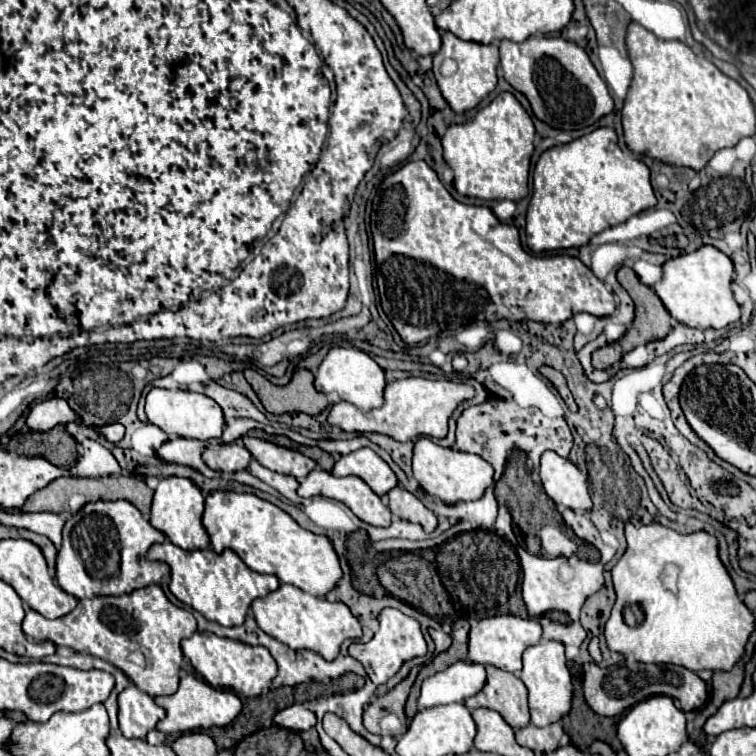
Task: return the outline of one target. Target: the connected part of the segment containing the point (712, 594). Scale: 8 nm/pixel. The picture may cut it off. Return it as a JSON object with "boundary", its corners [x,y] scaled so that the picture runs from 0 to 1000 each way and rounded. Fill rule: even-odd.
{"boundary":[[[827,693],[829,728],[821,741],[811,749],[808,762],[816,783],[816,794],[808,810],[808,817],[800,828],[800,844],[808,862],[837,865],[845,876],[864,878],[898,878],[917,889],[930,884],[938,886],[967,886],[972,876],[983,868],[988,844],[993,841],[999,825],[988,802],[978,794],[970,767],[964,765],[959,749],[948,735],[948,712],[935,704],[898,706],[874,693],[858,693],[840,698]],[[843,796],[851,804],[851,825],[835,831],[824,820],[827,799]]]}

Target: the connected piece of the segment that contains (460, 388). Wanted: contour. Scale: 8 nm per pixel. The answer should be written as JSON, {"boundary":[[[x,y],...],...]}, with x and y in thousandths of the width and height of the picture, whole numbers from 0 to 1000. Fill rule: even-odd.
{"boundary":[[[533,500],[512,508],[509,513],[509,534],[504,540],[480,548],[472,537],[462,532],[448,532],[438,540],[433,558],[438,563],[448,563],[456,571],[499,571],[522,579],[525,585],[541,585],[549,577],[573,577],[589,579],[594,571],[594,550],[612,532],[628,524],[626,511],[597,503],[565,503],[565,500]]]}

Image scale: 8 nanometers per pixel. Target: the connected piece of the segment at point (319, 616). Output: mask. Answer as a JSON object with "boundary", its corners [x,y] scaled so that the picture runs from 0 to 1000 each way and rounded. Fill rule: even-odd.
{"boundary":[[[372,772],[369,780],[353,786],[351,791],[340,791],[332,807],[351,839],[361,841],[388,860],[414,860],[430,873],[443,873],[456,847],[478,844],[478,825],[454,796],[435,796],[409,788],[385,772]]]}

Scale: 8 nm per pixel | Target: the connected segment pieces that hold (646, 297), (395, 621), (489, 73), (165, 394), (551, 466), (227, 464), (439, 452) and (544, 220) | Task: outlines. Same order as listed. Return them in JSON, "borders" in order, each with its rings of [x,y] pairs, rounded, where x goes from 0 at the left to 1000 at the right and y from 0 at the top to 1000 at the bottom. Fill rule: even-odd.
{"borders":[[[[821,352],[816,357],[816,370],[840,399],[840,423],[829,444],[832,463],[880,447],[888,437],[888,418],[869,389],[853,378],[832,352]]],[[[512,804],[501,812],[501,833],[496,836],[493,847],[485,852],[464,852],[462,865],[480,878],[491,902],[496,907],[501,907],[501,905],[509,905],[517,894],[522,894],[528,889],[528,884],[533,881],[533,876],[552,870],[552,868],[562,868],[565,865],[565,849],[560,844],[557,825],[549,817],[533,812],[522,804]]],[[[597,42],[586,45],[586,61],[583,66],[573,74],[573,98],[578,103],[581,119],[586,124],[586,130],[591,132],[591,138],[597,140],[597,146],[602,151],[612,151],[615,146],[626,146],[647,122],[655,119],[657,114],[657,87],[660,87],[660,63],[657,58],[628,58],[628,56],[615,56],[610,50],[604,50]],[[589,77],[599,77],[604,82],[604,95],[597,101],[586,101],[581,95],[581,87]]],[[[202,513],[194,521],[192,545],[200,561],[210,563],[221,574],[234,574],[242,579],[261,579],[261,582],[276,582],[276,579],[292,579],[295,571],[295,542],[292,537],[279,529],[271,521],[245,519],[245,516],[218,516],[218,513]]],[[[724,595],[714,607],[716,640],[734,667],[745,667],[761,677],[784,672],[776,630],[750,606]]],[[[290,587],[290,590],[271,593],[269,608],[279,622],[313,624],[327,619],[332,601],[321,587]]],[[[554,579],[546,598],[546,630],[554,643],[591,667],[634,661],[647,643],[652,643],[652,616],[631,601],[607,598],[599,593],[586,593],[567,579]]],[[[792,169],[716,204],[708,217],[705,259],[697,275],[697,325],[705,333],[774,325],[787,310],[869,270],[858,222],[821,196],[806,198],[803,193],[813,185],[811,172]]]]}

